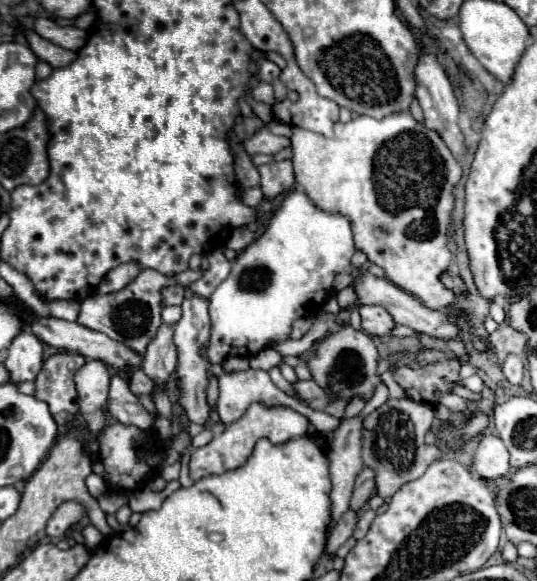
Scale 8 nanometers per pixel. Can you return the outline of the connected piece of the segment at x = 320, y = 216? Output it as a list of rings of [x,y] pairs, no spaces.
[[[300,191],[290,193],[288,199],[284,199],[282,207],[268,221],[262,235],[258,235],[258,239],[236,257],[230,275],[216,287],[210,297],[212,335],[208,360],[212,364],[218,364],[232,355],[250,357],[262,351],[264,347],[288,341],[294,321],[300,317],[308,317],[310,313],[316,313],[322,307],[322,303],[332,291],[334,277],[350,267],[352,255],[354,241],[348,219],[316,209],[316,205],[310,203],[310,199]]]

